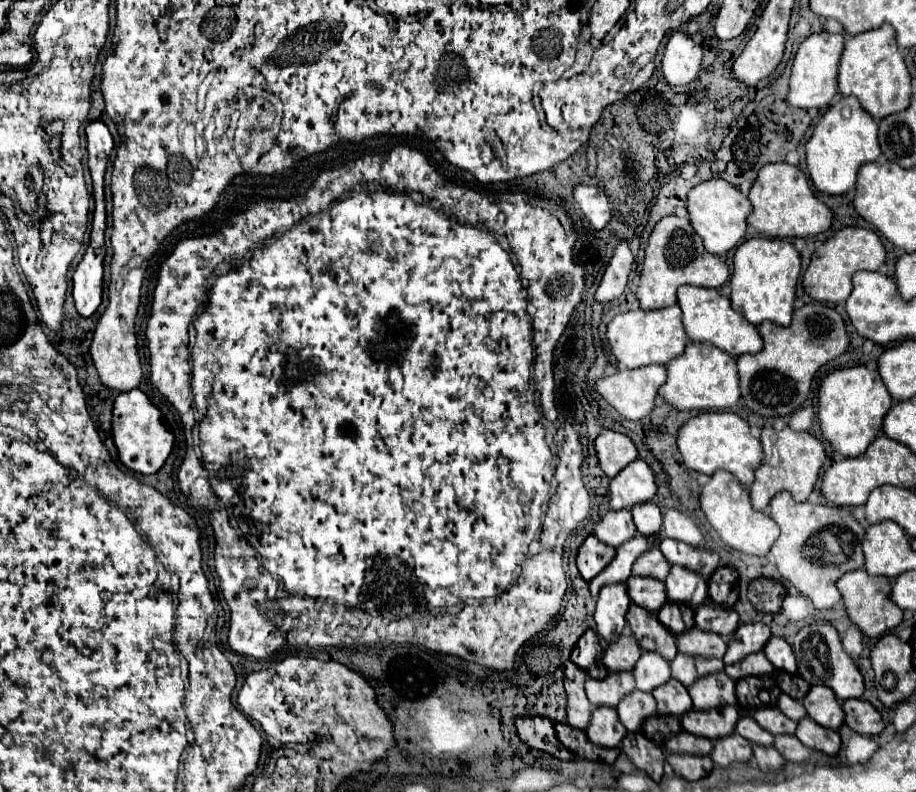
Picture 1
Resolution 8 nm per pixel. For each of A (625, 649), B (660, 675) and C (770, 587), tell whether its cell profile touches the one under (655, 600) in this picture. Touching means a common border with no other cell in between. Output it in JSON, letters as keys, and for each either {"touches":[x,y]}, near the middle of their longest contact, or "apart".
{"A":"apart","B":"apart","C":"apart"}

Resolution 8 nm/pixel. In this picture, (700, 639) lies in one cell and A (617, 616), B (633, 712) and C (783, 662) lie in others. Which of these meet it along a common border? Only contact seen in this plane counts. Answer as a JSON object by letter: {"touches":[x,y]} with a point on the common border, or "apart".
{"A":"apart","B":"apart","C":"apart"}

